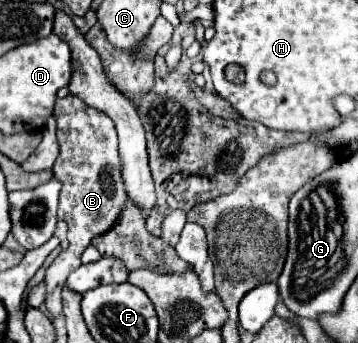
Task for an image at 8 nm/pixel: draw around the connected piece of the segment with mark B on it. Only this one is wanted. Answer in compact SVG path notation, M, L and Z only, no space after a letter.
M67 96L55 102L55 120L57 120L57 142L59 156L53 166L53 174L63 182L63 194L59 196L59 220L69 224L67 240L69 248L63 250L53 264L45 270L45 306L53 316L61 312L61 290L65 286L67 276L81 266L81 254L91 244L93 238L109 232L127 202L123 178L121 178L121 158L117 150L117 132L113 120L95 108L83 106L79 98Z

